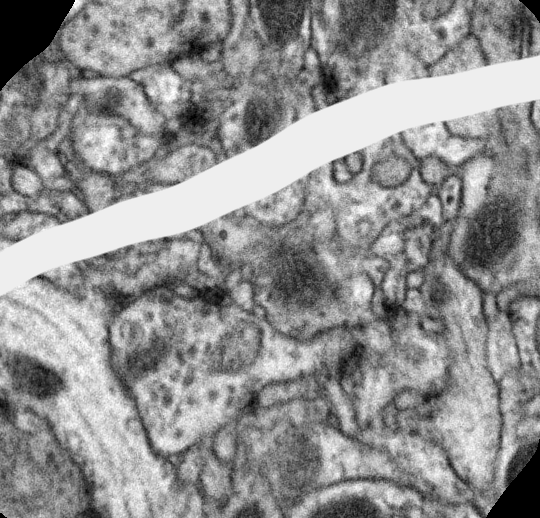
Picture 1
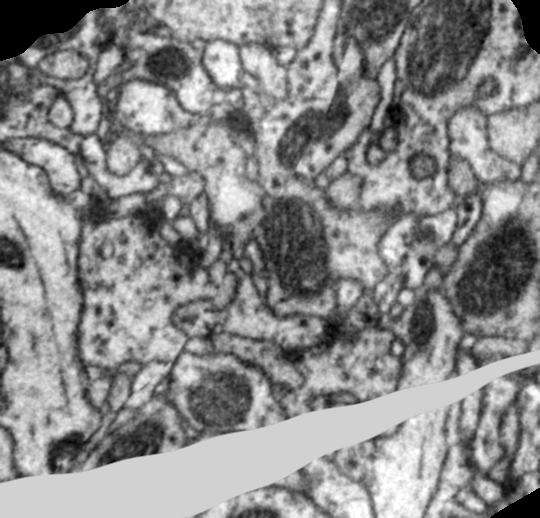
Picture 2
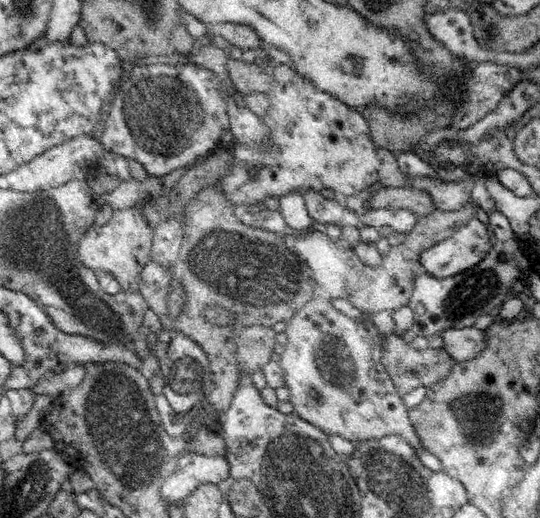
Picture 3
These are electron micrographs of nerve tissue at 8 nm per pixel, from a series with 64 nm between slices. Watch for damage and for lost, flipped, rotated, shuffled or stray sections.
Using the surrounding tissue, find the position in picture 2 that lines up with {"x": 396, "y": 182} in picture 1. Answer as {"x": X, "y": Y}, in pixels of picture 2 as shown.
{"x": 422, "y": 176}

